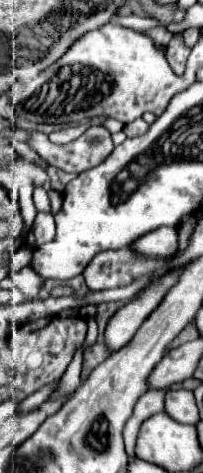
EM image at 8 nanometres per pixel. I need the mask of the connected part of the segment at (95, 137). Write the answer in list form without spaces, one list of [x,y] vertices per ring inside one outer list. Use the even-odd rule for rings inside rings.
[[[103,126],[89,128],[81,138],[75,142],[69,142],[67,146],[53,144],[43,132],[29,132],[27,144],[51,166],[57,166],[65,172],[85,172],[87,168],[93,168],[101,164],[113,150],[109,130]]]

